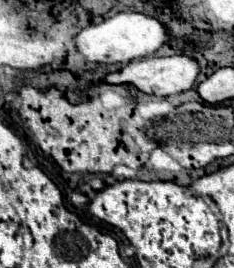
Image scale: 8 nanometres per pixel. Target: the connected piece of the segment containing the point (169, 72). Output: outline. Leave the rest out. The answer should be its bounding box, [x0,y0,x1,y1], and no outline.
[104,55,198,97]

